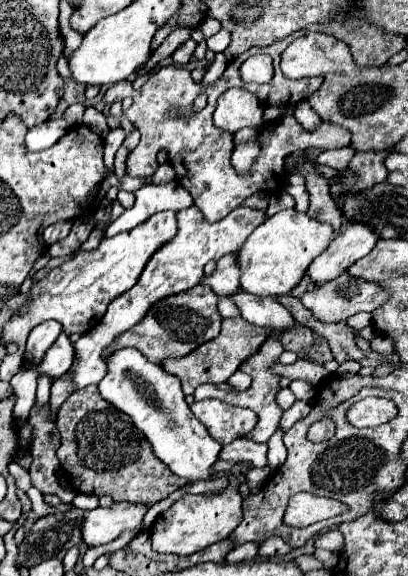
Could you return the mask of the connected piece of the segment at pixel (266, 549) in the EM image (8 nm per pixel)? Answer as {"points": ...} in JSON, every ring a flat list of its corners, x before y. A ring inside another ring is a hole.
{"points":[[279,536,267,538,261,544,261,548,259,548,259,556,261,558,275,558,277,554,287,554,287,552,289,552,289,548,287,548,287,544]]}

